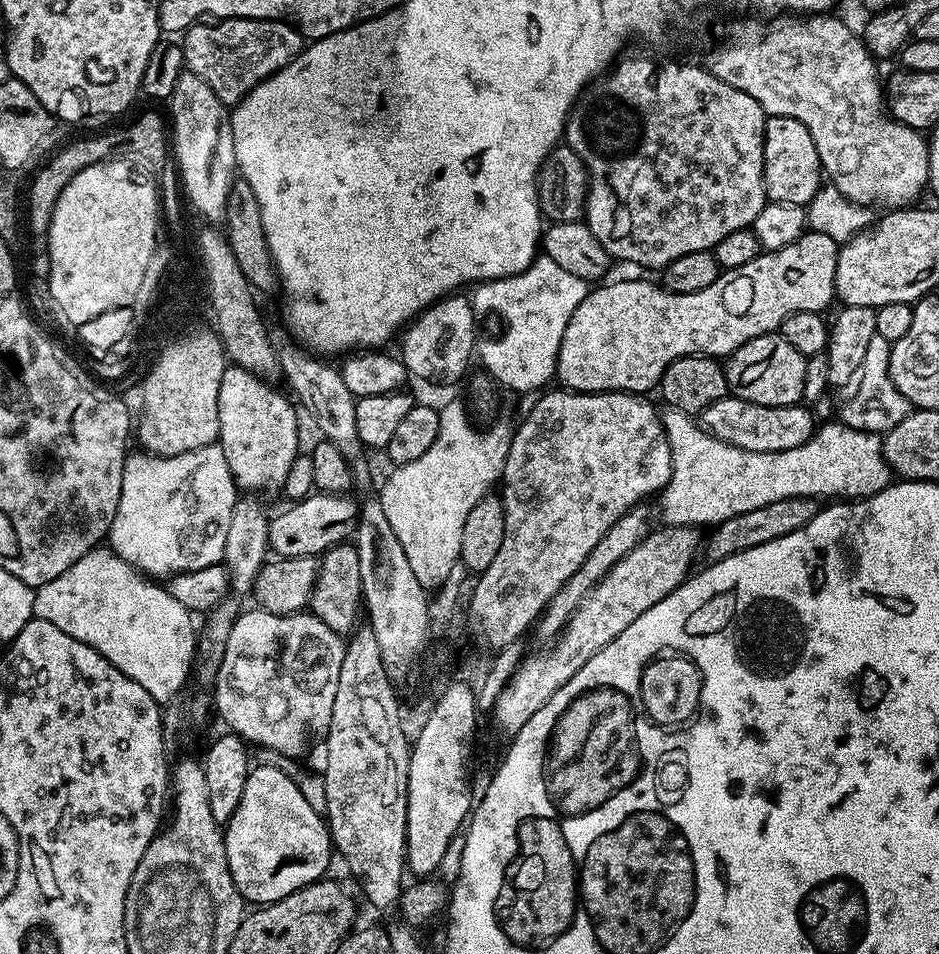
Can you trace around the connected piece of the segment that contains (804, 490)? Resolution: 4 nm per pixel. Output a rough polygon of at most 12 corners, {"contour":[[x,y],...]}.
{"contour":[[659,409],[668,526],[703,529],[782,498],[893,483],[877,433],[821,423],[751,452]]}

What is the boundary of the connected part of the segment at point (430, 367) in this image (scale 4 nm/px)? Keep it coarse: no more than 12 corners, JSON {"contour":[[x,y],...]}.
{"contour":[[450,294],[403,329],[413,379],[448,386],[467,375],[478,320]]}

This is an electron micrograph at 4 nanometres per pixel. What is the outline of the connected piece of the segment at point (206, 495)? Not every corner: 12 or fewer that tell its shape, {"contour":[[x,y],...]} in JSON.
{"contour":[[219,442],[136,450],[106,540],[152,578],[223,561]]}

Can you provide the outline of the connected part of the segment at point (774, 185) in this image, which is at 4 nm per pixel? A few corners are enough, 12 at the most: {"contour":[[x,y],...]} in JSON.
{"contour":[[798,118],[764,122],[765,197],[807,206],[822,169]]}

